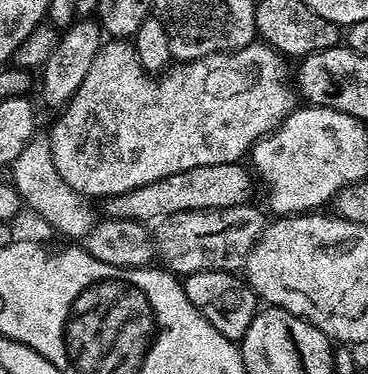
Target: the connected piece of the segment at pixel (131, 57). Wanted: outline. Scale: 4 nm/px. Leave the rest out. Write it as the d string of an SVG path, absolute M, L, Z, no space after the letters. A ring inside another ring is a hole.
M263 41L247 43L245 47L237 51L220 51L217 55L207 55L201 59L177 62L175 65L169 66L157 78L161 78L157 83L152 80L155 78L150 77L149 72L141 67L136 56L135 46L131 42L108 42L101 46L100 51L94 57L94 65L90 65L90 73L86 73L86 77L83 78L82 85L78 85L78 91L74 93L74 97L57 114L60 116L57 117L52 131L50 130L54 165L58 169L62 181L66 181L66 185L70 185L70 189L80 192L85 197L92 197L91 195L100 195L99 197L121 195L135 187L150 185L162 177L170 177L174 173L182 173L186 169L198 169L202 165L239 163L251 152L256 142L276 130L276 127L287 118L289 112L295 111L298 107L298 95L290 82L290 71L284 68L284 63L286 63L285 56L274 48L269 47Z

